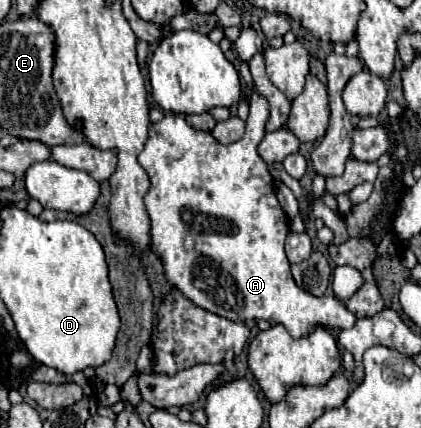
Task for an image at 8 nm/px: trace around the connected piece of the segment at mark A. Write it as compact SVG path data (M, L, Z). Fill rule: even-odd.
M255 88L249 100L251 108L257 108L257 116L249 116L245 122L245 134L233 144L219 144L209 132L193 130L183 114L165 114L165 118L149 128L149 140L139 154L139 164L151 178L151 188L145 194L145 206L151 218L151 246L163 262L163 274L183 296L193 304L223 316L233 322L245 320L269 320L283 324L293 338L309 336L317 326L323 328L351 328L355 316L335 296L313 296L299 288L291 276L289 260L283 244L289 234L287 214L281 210L275 196L275 182L267 164L257 154L257 146L265 136L265 124L269 118L269 102ZM185 238L193 238L193 248L185 250Z

